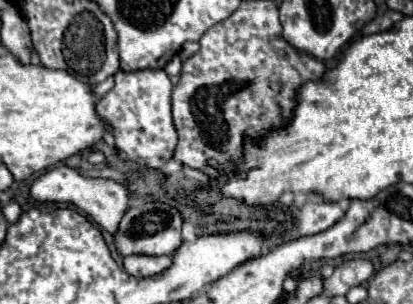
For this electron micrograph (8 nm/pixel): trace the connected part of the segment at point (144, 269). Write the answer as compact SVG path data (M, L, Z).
M126 255L122 257L122 265L126 273L134 277L150 277L168 269L172 259L168 255Z

